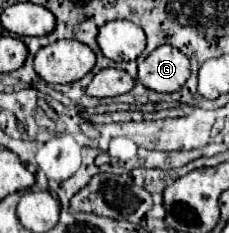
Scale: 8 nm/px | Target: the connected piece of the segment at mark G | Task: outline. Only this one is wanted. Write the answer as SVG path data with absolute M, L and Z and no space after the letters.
M161 45L151 51L149 57L139 65L139 81L153 91L173 93L183 87L189 79L189 59L171 45Z

